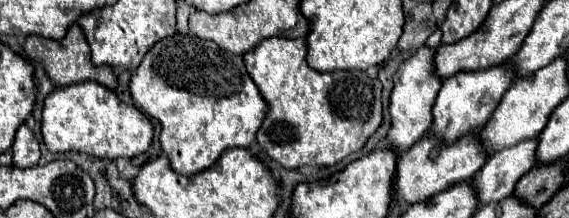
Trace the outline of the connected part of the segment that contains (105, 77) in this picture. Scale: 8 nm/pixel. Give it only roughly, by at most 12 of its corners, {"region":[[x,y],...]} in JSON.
{"region":[[76,23],[60,41],[30,35],[22,49],[54,85],[116,87],[110,65],[90,61]]}

